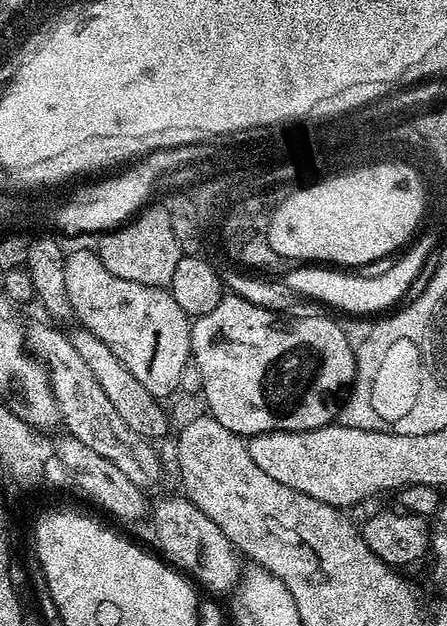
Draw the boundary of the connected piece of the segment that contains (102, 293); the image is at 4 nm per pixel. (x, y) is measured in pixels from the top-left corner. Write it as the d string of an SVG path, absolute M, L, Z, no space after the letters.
M71 251L64 261L64 272L66 294L76 322L102 340L143 387L173 386L179 391L182 368L186 368L186 360L192 357L192 327L188 314L178 308L178 300L174 300L171 292L114 276L114 272L102 264L99 253L94 251Z

